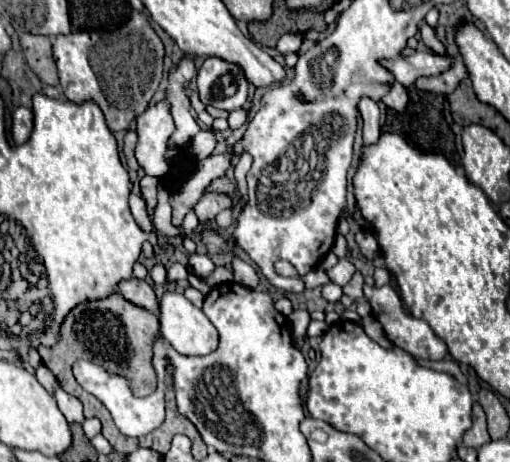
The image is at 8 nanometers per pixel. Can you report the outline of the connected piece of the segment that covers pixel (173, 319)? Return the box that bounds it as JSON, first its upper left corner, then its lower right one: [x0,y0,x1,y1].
[159,292,219,354]

